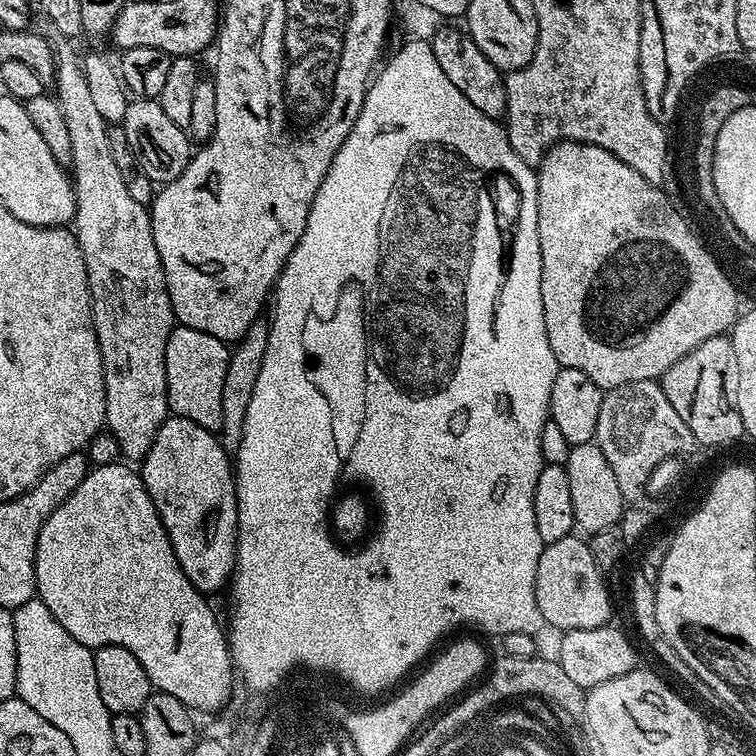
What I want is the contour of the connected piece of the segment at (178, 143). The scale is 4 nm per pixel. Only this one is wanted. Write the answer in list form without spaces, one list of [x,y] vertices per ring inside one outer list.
[[[132,98],[124,108],[124,121],[122,127],[128,145],[132,148],[132,155],[136,157],[139,171],[143,172],[153,185],[163,186],[186,170],[194,151],[193,141],[185,129],[180,128],[170,117],[166,110],[162,110],[159,99]]]

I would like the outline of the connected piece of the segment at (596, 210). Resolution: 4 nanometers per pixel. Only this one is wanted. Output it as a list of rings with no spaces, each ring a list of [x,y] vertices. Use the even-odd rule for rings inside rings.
[[[561,140],[548,149],[544,159],[538,165],[536,173],[538,182],[538,238],[542,254],[542,310],[546,322],[546,338],[550,342],[550,350],[554,350],[554,358],[561,368],[582,370],[594,386],[602,390],[626,386],[626,382],[642,382],[643,380],[659,381],[661,376],[678,362],[690,350],[702,346],[706,338],[725,335],[738,319],[736,312],[736,294],[726,290],[729,277],[726,269],[709,251],[705,241],[698,235],[695,227],[684,221],[684,216],[668,201],[663,187],[651,184],[638,170],[626,166],[622,158],[610,154],[610,150],[602,150],[602,146],[579,144],[573,140]]]

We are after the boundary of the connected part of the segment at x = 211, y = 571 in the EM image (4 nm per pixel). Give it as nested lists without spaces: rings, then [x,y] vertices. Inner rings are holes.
[[[169,415],[138,468],[158,518],[174,546],[182,574],[205,594],[231,581],[236,567],[236,478],[234,464],[217,433],[202,430],[190,418]]]

